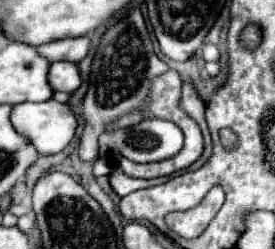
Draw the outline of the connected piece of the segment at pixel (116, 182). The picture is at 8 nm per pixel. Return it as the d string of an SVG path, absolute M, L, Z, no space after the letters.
M114 167L113 172L109 176L110 187L116 191L116 195L124 197L136 189L142 187L152 187L152 185L160 185L166 181L166 177L158 177L158 179L132 179L126 175L120 167Z

